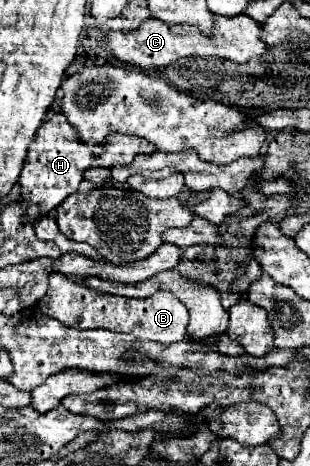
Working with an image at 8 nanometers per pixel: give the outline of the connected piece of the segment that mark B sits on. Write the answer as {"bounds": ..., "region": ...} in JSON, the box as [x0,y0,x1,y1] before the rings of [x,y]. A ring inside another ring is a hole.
{"bounds":[39,274,187,344],"region":[[[51,274],[49,276],[49,290],[39,300],[39,310],[47,316],[53,316],[65,326],[73,326],[79,330],[93,330],[93,328],[107,328],[113,332],[133,334],[141,340],[155,340],[161,344],[179,342],[179,338],[185,338],[187,328],[187,308],[171,294],[157,292],[149,298],[135,300],[125,296],[113,296],[103,294],[99,290],[91,290],[83,286],[81,282],[73,282],[71,278],[63,278],[63,274]]]}

